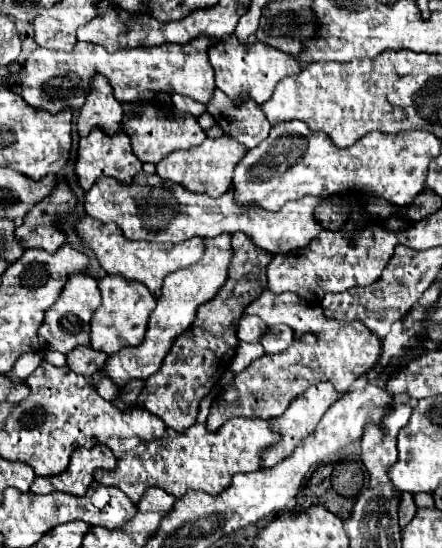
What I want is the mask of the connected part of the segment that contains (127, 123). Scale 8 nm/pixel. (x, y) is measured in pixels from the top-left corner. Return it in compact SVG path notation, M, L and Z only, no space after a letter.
M139 105L131 115L123 117L123 133L131 139L133 153L141 163L159 163L165 155L177 149L189 149L199 145L207 135L199 129L199 123L189 113L175 113L175 109L159 109L155 105Z

